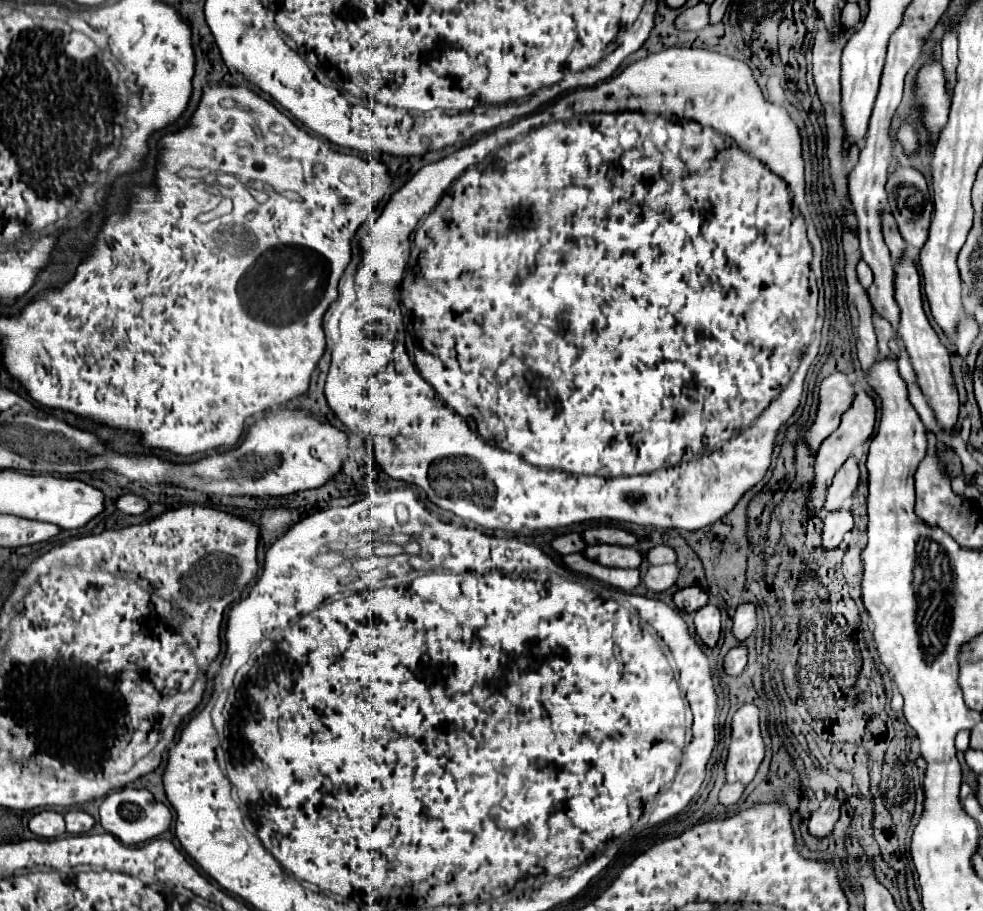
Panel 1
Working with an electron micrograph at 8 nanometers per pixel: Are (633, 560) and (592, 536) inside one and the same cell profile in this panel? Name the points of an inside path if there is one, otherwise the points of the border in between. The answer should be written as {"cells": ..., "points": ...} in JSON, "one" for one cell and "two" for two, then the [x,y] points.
{"cells":"two","points":[[588,545],[610,544],[636,547]]}

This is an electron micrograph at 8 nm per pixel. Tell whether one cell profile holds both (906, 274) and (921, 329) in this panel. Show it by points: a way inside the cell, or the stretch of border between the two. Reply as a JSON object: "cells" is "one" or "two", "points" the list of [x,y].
{"cells":"one","points":[[908,294]]}

